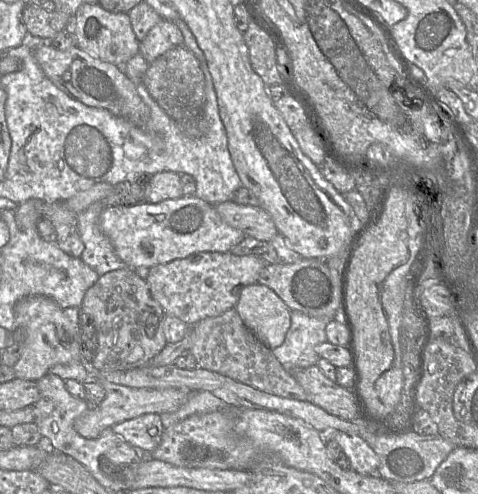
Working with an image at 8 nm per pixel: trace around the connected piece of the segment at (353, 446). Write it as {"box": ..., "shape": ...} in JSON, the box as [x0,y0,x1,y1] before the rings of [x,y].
{"box":[323,430,379,476],"shape":[[[339,430],[329,431],[323,437],[325,441],[333,440],[340,445],[353,471],[363,476],[377,475],[379,458],[361,437]]]}

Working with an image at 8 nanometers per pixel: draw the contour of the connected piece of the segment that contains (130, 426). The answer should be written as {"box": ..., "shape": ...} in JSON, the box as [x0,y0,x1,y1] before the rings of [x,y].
{"box":[112,413,164,454],"shape":[[[146,413],[122,421],[115,424],[112,429],[142,454],[150,454],[158,447],[164,431],[160,416],[156,413]]]}

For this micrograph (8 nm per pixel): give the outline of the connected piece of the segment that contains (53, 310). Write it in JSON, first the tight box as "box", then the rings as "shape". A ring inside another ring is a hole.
{"box":[13,295,81,381],"shape":[[[40,295],[28,296],[14,305],[13,312],[16,328],[22,327],[26,332],[22,354],[13,367],[15,378],[37,381],[54,365],[81,361],[79,325],[71,322],[54,300]]]}

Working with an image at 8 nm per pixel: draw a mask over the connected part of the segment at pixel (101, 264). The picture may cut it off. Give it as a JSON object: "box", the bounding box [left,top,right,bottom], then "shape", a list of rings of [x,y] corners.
{"box":[78,204,128,276],"shape":[[[91,204],[78,214],[78,234],[84,244],[80,258],[99,276],[107,272],[128,268],[116,255],[109,238],[101,231],[99,217],[104,206]]]}

